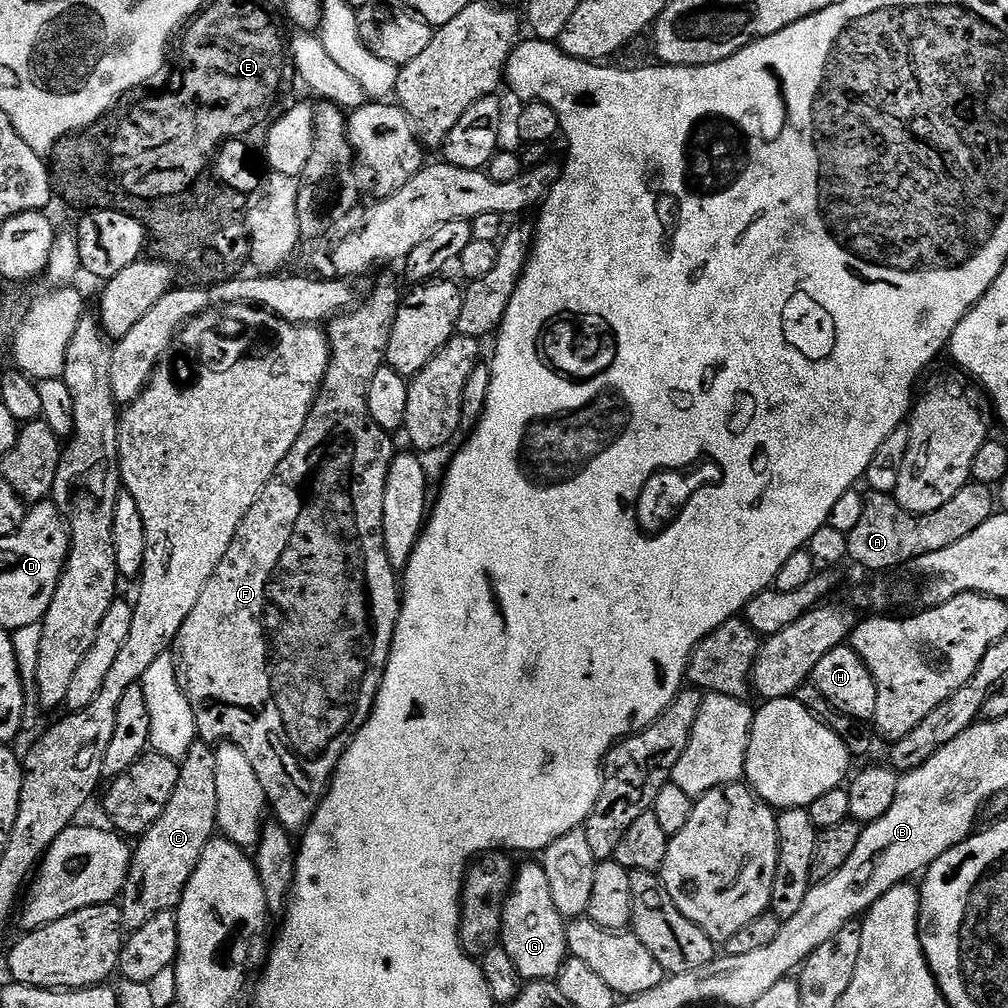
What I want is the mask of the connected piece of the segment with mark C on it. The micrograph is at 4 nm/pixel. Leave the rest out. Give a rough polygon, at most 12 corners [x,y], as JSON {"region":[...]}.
{"region":[[215,751],[179,761],[166,810],[135,841],[125,929],[171,912],[217,835]]}

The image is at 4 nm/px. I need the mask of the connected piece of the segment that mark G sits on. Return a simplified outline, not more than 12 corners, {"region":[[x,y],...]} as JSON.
{"region":[[543,863],[519,865],[499,943],[526,982],[555,981],[568,924]]}

